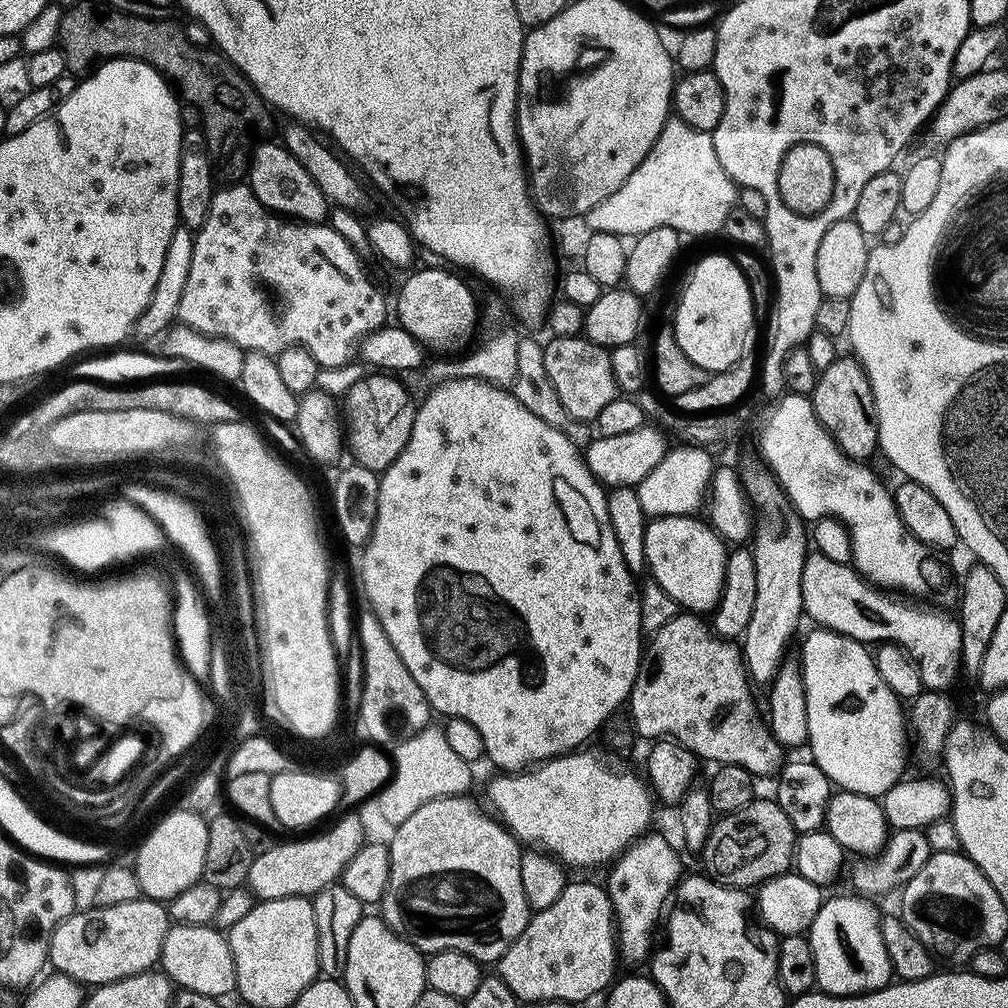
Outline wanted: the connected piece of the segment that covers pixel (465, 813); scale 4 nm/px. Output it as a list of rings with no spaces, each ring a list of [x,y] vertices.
[[[471,795],[443,796],[437,800],[426,802],[406,818],[406,822],[395,825],[392,840],[387,841],[388,853],[390,854],[390,882],[386,886],[384,896],[378,905],[379,915],[382,917],[389,930],[397,934],[408,944],[416,945],[421,954],[431,954],[442,950],[462,950],[462,954],[470,954],[478,961],[499,962],[506,954],[506,950],[526,930],[530,919],[530,909],[526,902],[526,893],[522,890],[522,862],[520,853],[522,851],[521,841],[512,835],[512,831],[503,824],[495,815],[486,813],[480,809],[480,804],[476,800],[471,800]]]

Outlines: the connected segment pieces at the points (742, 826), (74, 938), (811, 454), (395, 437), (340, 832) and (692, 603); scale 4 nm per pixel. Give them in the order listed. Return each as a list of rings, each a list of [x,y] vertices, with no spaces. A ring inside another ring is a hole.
[[[755,798],[744,808],[721,815],[715,821],[712,826],[712,833],[709,834],[708,844],[702,852],[705,857],[708,856],[713,870],[717,872],[715,875],[723,883],[731,885],[733,888],[752,890],[775,876],[787,873],[793,867],[796,858],[797,839],[796,827],[790,822],[790,818],[786,818],[782,806],[778,806],[775,799],[761,800],[761,798]]]
[[[141,898],[134,902],[122,902],[105,908],[91,907],[85,912],[83,910],[73,912],[52,932],[52,941],[48,947],[48,959],[51,967],[56,967],[53,969],[59,975],[68,976],[82,986],[99,986],[122,978],[130,978],[134,974],[157,967],[162,942],[170,927],[168,909],[161,901]]]
[[[784,394],[773,404],[776,405],[765,418],[764,429],[760,432],[759,455],[775,474],[776,481],[788,497],[788,503],[796,515],[805,522],[815,522],[828,517],[840,520],[848,529],[849,541],[852,544],[851,563],[865,580],[869,580],[877,588],[891,590],[896,594],[907,594],[912,598],[942,595],[948,584],[948,572],[944,569],[943,562],[936,557],[939,555],[933,554],[921,540],[908,532],[898,514],[896,497],[890,488],[867,468],[867,463],[853,460],[840,449],[831,433],[820,424],[809,397]]]
[[[370,372],[356,380],[354,386],[344,394],[342,414],[344,417],[345,443],[351,459],[366,469],[377,473],[390,467],[394,458],[405,448],[413,429],[414,414],[403,414],[410,396],[399,377],[385,372]]]
[[[344,816],[329,832],[292,840],[289,844],[273,843],[270,850],[255,853],[248,871],[246,887],[257,901],[277,900],[291,896],[313,897],[329,884],[337,883],[344,868],[366,842],[364,824],[356,816]]]
[[[695,515],[657,516],[649,519],[644,539],[644,562],[651,579],[681,609],[693,614],[711,613],[724,593],[724,579],[728,565],[729,545],[716,533],[712,525]]]

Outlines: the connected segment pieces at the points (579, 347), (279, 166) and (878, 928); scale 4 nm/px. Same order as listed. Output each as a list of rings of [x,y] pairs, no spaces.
[[[583,335],[552,336],[549,341],[543,345],[546,378],[558,394],[558,400],[570,419],[594,422],[618,395],[611,351]]]
[[[260,142],[255,145],[257,146],[256,153],[253,156],[251,153],[250,163],[246,168],[247,183],[252,193],[258,198],[258,202],[262,202],[273,212],[297,222],[318,224],[327,221],[328,211],[330,211],[328,200],[314,182],[314,178],[310,178],[306,170],[302,170],[298,158],[291,156],[285,150],[283,143],[264,143],[268,142]]]
[[[859,894],[852,896],[832,896],[823,901],[817,917],[806,935],[814,950],[814,970],[819,991],[830,996],[864,996],[868,992],[877,992],[893,983],[894,973],[890,966],[890,954],[886,954],[886,942],[882,942],[882,912],[872,905],[871,899]]]

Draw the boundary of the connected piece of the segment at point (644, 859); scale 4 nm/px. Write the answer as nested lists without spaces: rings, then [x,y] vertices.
[[[648,832],[635,841],[611,865],[606,879],[608,897],[616,915],[616,946],[621,961],[640,964],[654,951],[652,935],[657,935],[665,915],[664,903],[675,893],[684,870],[671,842],[660,834]]]

